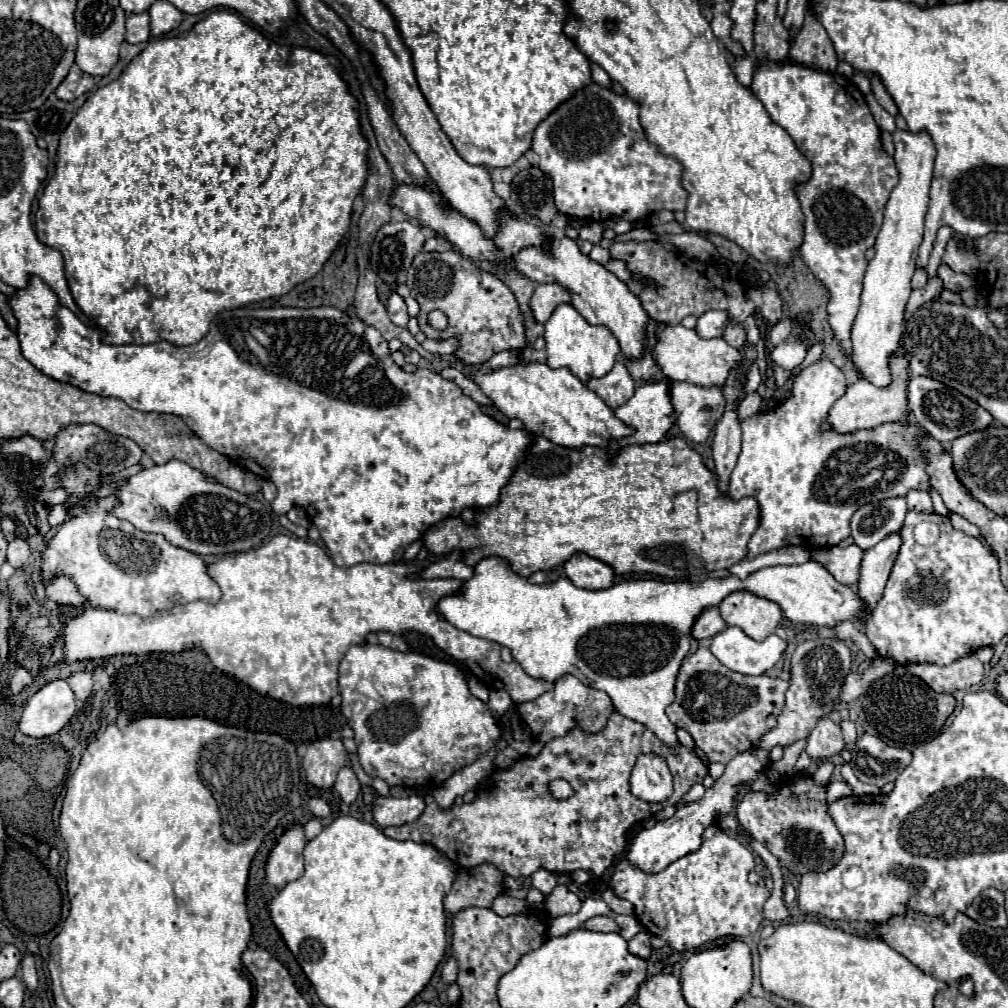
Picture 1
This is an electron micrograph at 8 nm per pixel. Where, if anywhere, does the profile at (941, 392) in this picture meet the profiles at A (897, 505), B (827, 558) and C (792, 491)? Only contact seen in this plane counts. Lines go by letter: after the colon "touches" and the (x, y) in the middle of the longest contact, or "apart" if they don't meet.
A: apart
B: apart
C: touches (920, 428)

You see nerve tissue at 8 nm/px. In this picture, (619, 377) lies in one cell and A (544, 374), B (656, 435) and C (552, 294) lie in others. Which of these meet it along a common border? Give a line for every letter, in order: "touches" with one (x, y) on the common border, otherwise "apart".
A: touches (600, 397)
B: touches (629, 399)
C: apart

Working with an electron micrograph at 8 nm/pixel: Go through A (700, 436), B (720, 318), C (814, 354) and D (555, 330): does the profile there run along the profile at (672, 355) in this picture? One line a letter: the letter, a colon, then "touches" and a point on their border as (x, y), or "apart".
A: touches (696, 384)
B: touches (701, 336)
C: apart
D: apart

